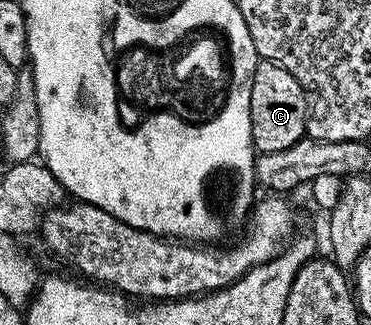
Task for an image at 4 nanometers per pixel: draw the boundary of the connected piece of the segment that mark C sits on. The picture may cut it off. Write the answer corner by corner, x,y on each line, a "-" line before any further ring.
266,61
256,62
251,96
251,140
259,153
277,153
297,145
307,135
307,98
301,85
281,65

